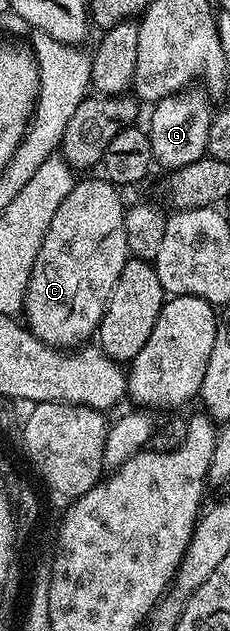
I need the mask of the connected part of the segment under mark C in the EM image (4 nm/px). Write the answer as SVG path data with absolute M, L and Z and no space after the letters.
M103 178L77 179L70 194L66 194L62 206L58 206L58 214L54 214L50 221L50 230L46 230L46 238L38 250L38 258L34 258L34 270L30 270L22 313L28 331L45 344L61 350L72 350L77 346L87 345L91 341L88 339L97 335L110 294L114 294L118 274L122 274L122 266L126 266L130 258L124 229L126 200L120 197L120 192L117 185Z

